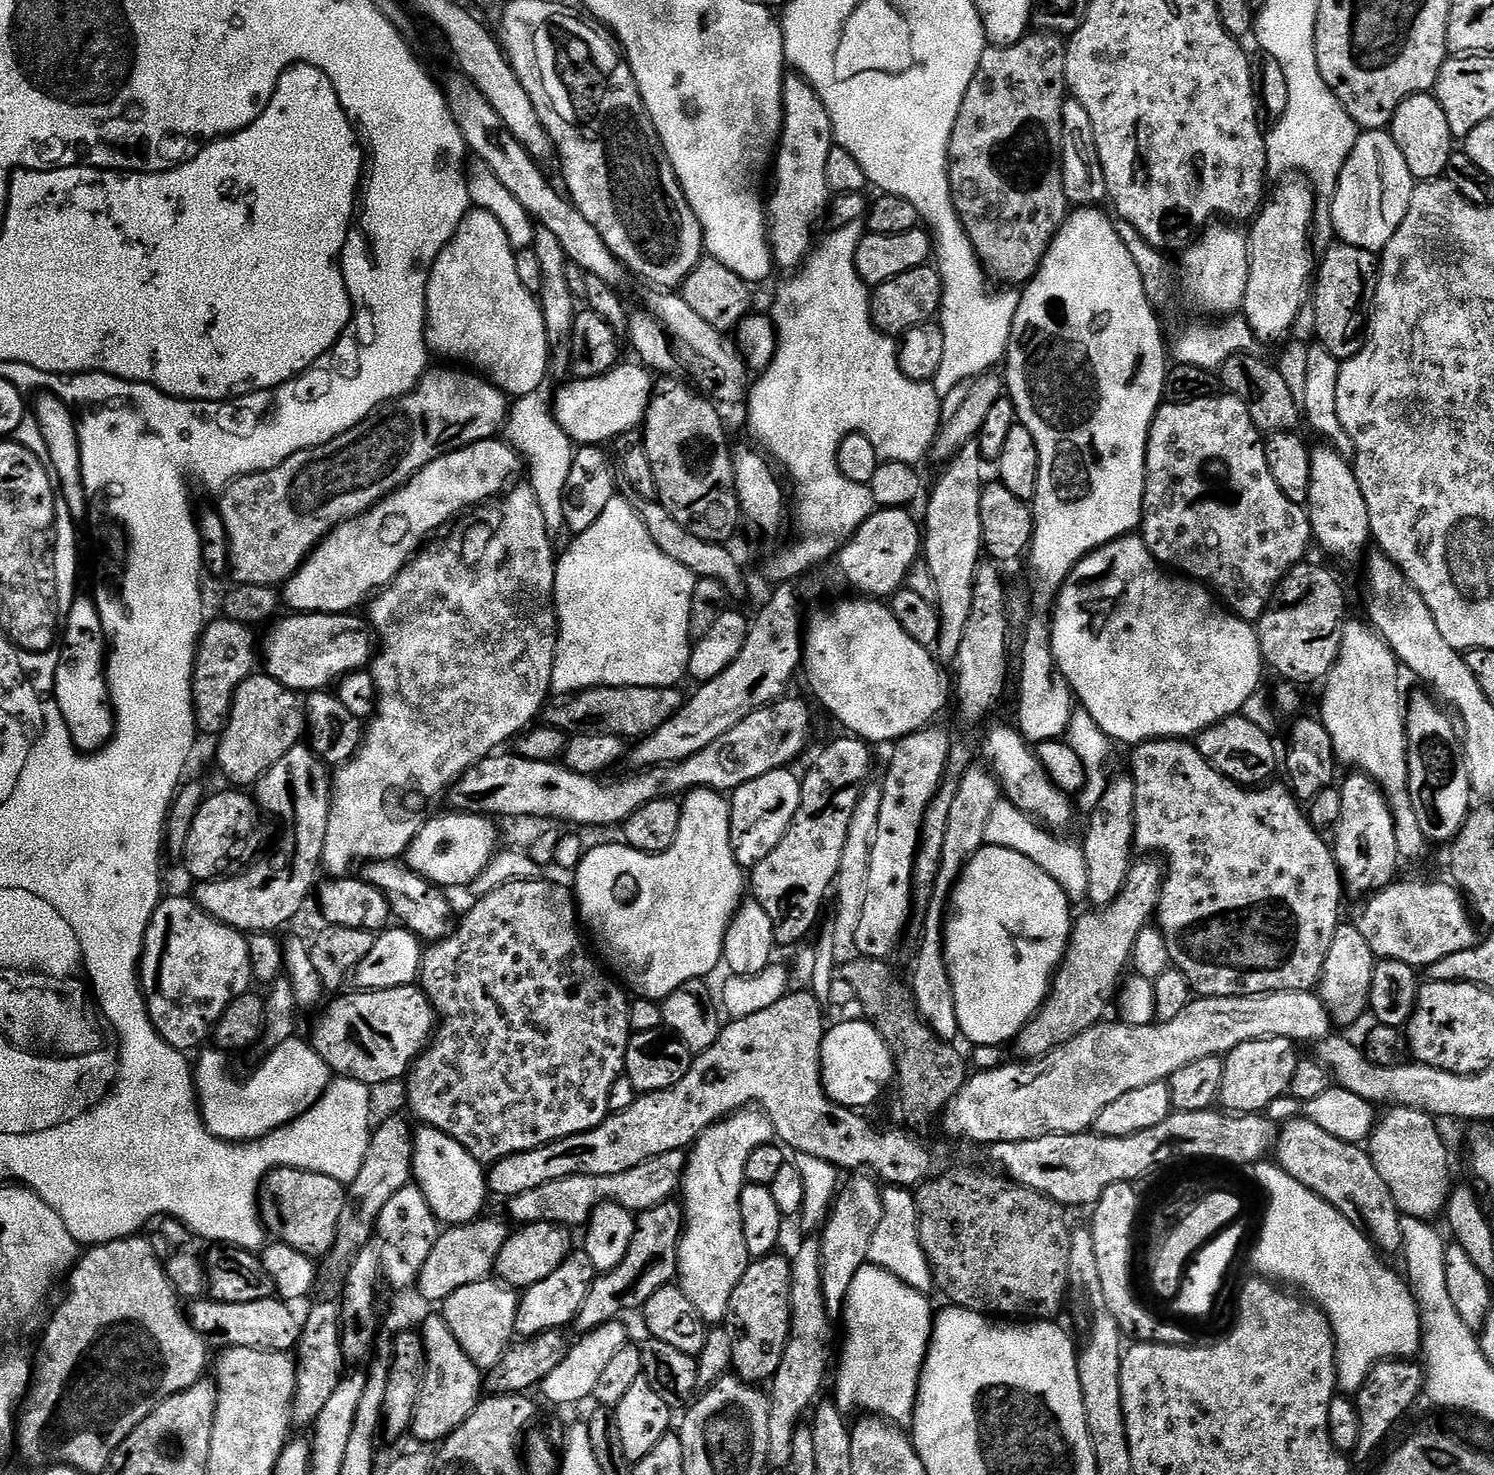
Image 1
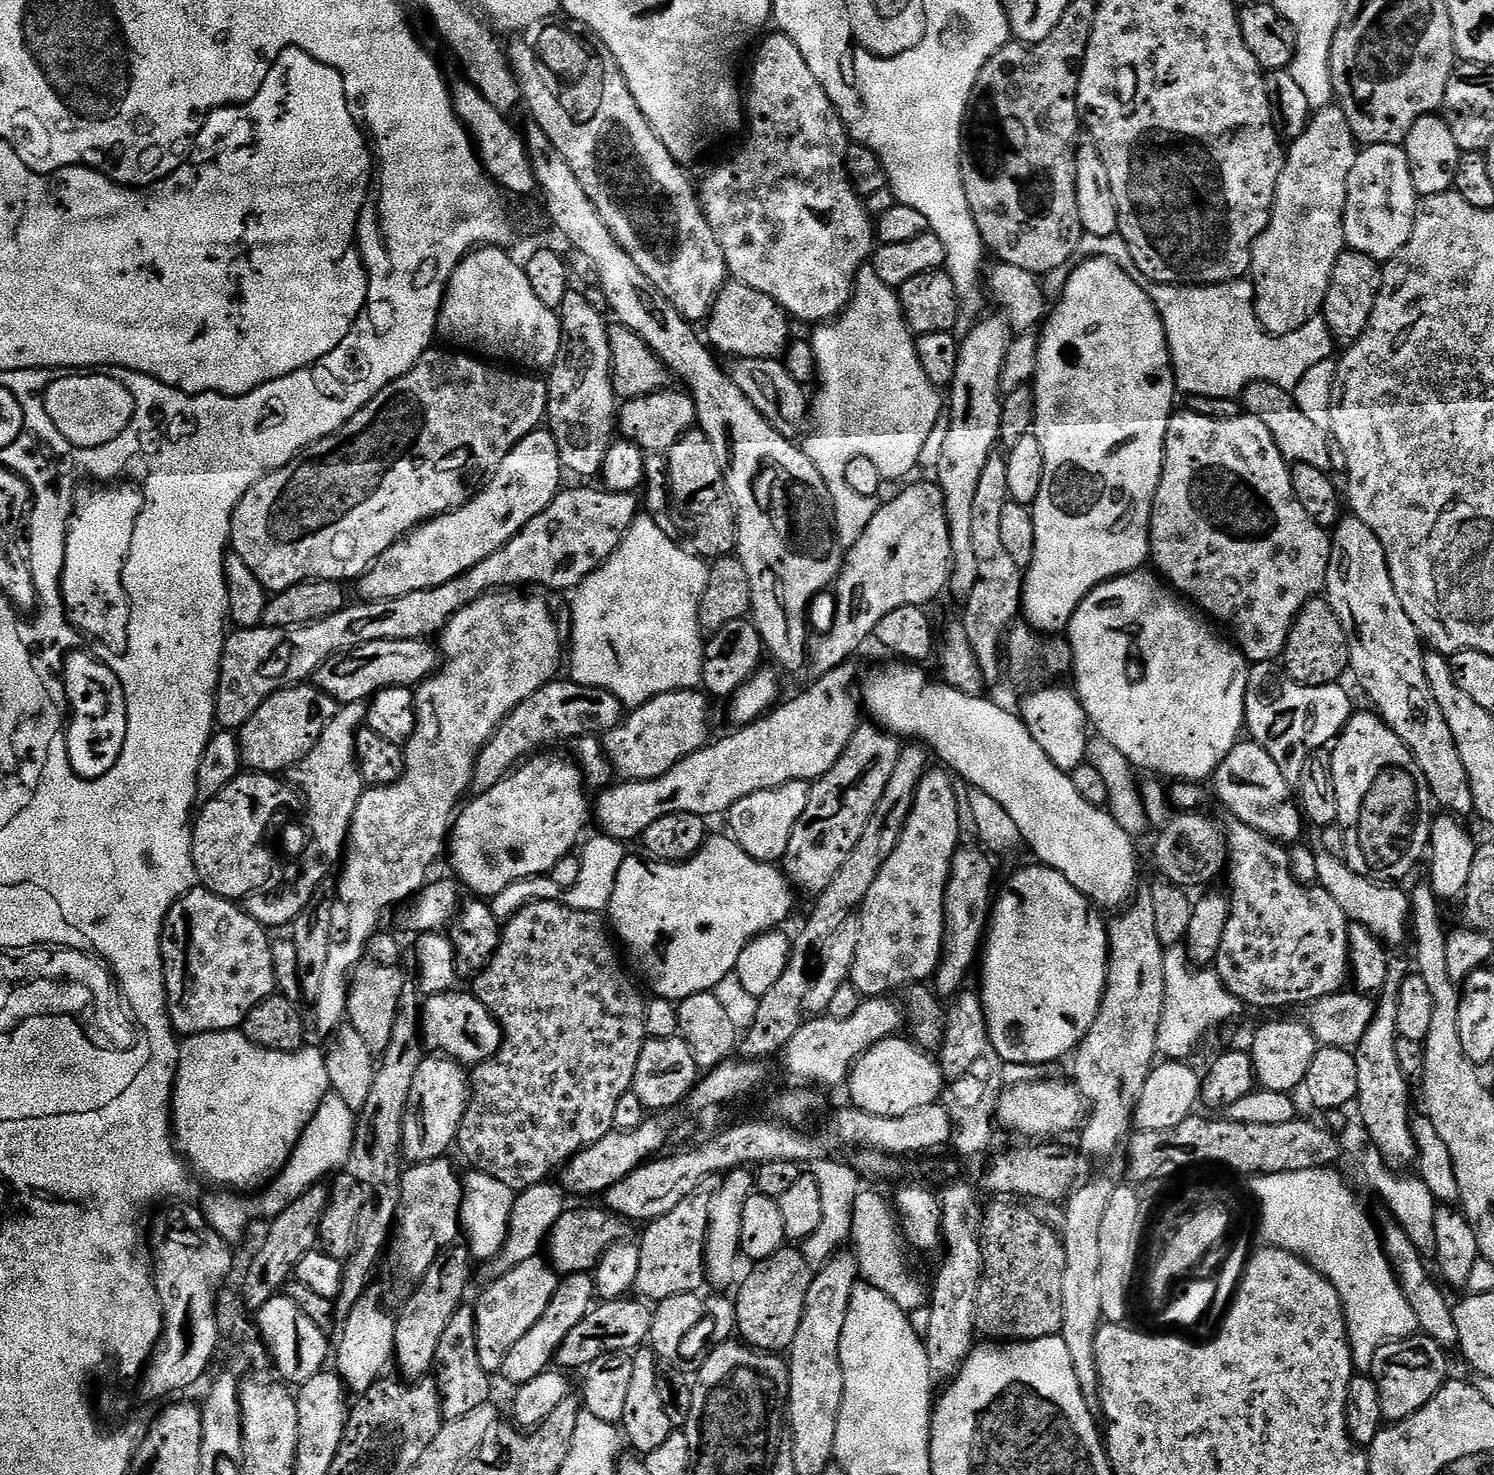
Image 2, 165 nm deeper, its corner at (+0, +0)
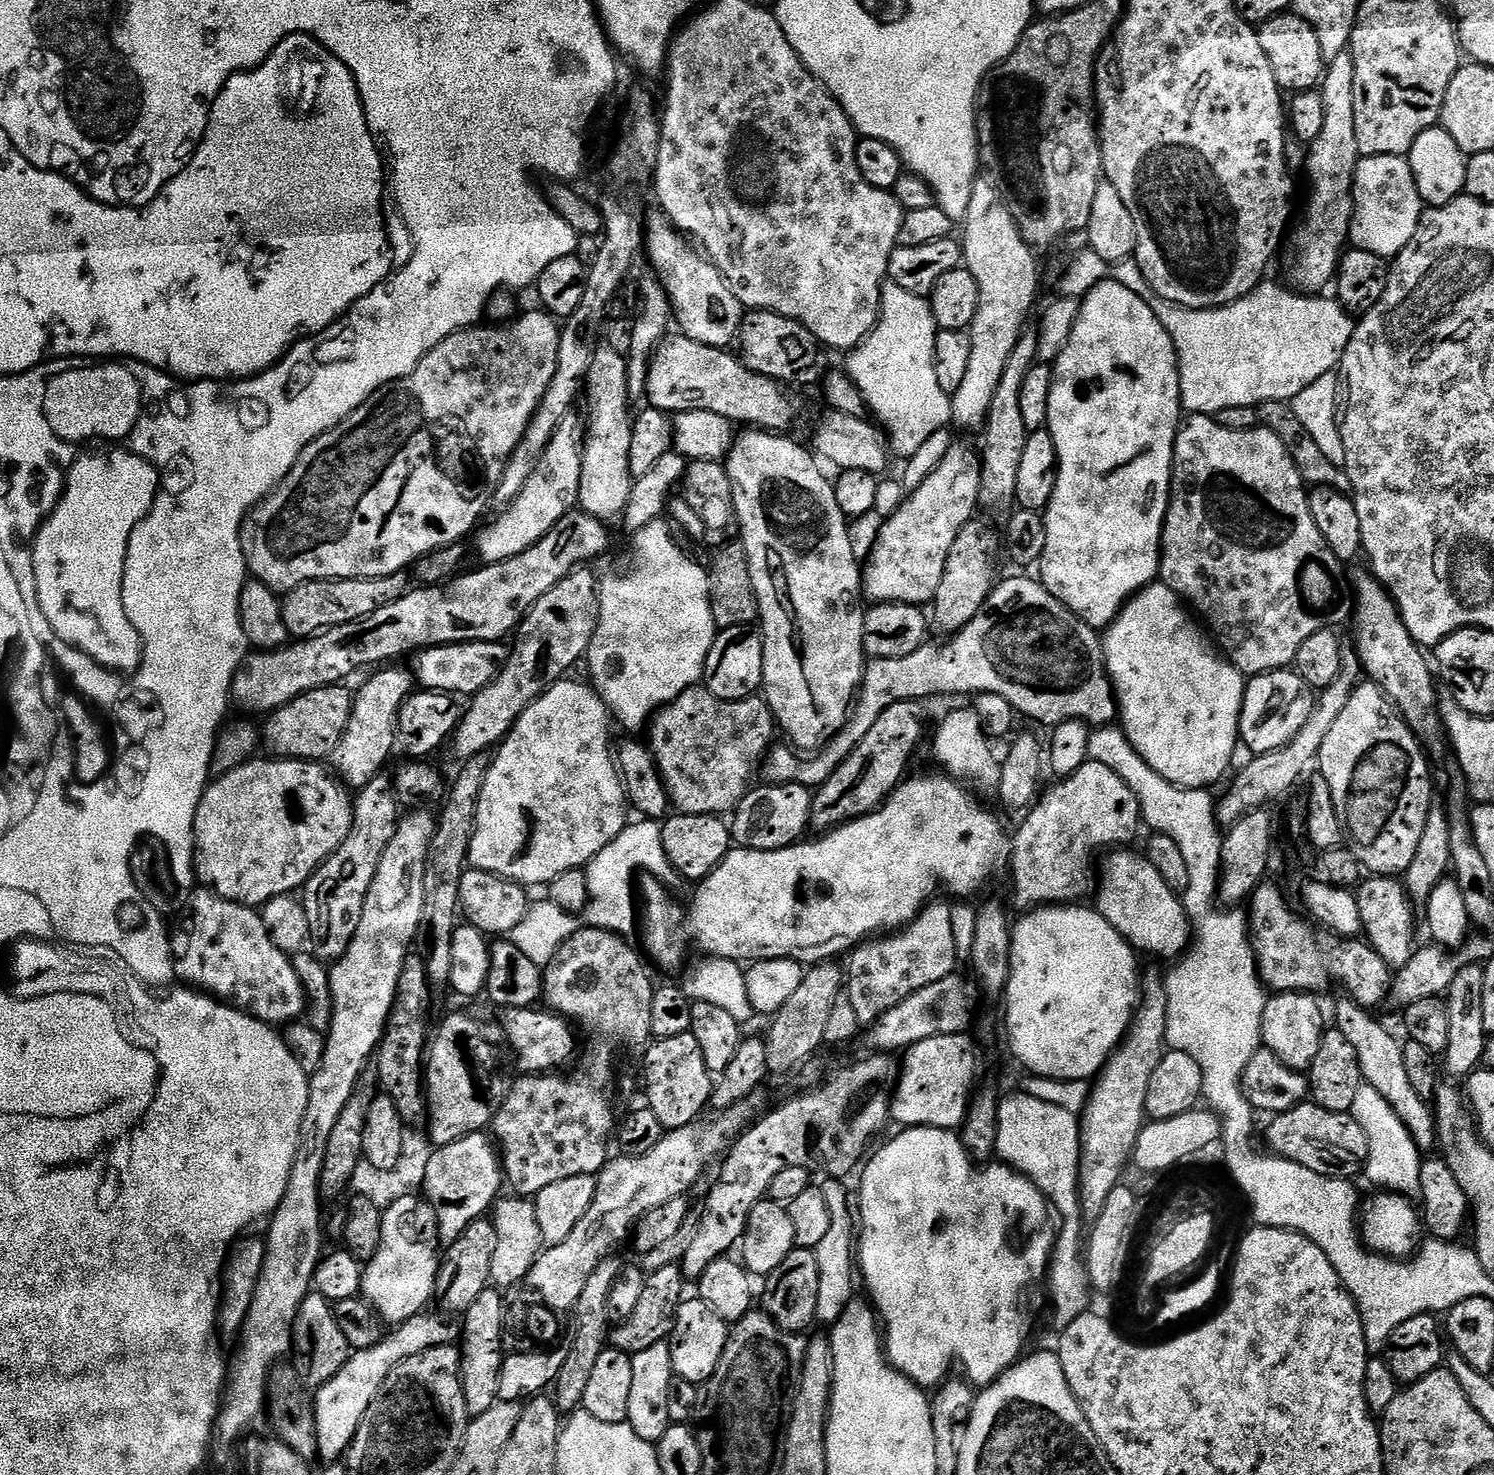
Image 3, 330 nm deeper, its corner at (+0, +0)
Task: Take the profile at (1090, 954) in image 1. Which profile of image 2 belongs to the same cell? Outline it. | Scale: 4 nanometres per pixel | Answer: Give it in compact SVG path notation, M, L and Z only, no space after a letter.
M1184 810L1173 815L1168 823L1159 829L1156 836L1156 845L1152 848L1152 860L1163 879L1174 882L1179 888L1193 890L1199 884L1208 884L1216 875L1223 873L1226 868L1226 856L1222 851L1222 832L1216 829L1216 824L1208 816L1203 816L1200 810Z

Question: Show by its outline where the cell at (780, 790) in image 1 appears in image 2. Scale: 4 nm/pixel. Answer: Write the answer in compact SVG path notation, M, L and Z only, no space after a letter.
M795 780L777 788L750 794L742 798L742 802L734 802L734 806L728 809L727 831L736 845L750 854L750 858L760 860L763 864L783 861L786 846L790 846L790 834L794 834L794 826L798 818L802 818L802 810L806 810L806 802L810 802L811 793L809 781Z

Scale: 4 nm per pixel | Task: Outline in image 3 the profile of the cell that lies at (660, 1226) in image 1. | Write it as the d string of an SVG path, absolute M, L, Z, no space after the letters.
M886 1052L868 1055L872 1056L838 1069L813 1092L778 1105L773 1112L766 1113L760 1121L757 1119L735 1137L723 1157L720 1177L709 1190L704 1209L699 1209L698 1234L694 1234L694 1242L682 1261L689 1281L699 1281L710 1262L725 1259L731 1253L728 1251L743 1241L750 1210L768 1196L770 1182L774 1182L774 1177L786 1170L786 1166L808 1168L812 1164L821 1164L832 1178L845 1178L861 1167L869 1151L868 1143L890 1124L892 1094L902 1067L895 1055Z

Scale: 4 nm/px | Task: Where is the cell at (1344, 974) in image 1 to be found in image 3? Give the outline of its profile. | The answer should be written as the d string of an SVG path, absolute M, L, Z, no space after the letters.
M1373 875L1355 889L1358 914L1362 914L1363 939L1386 962L1386 966L1399 970L1410 962L1416 944L1416 916L1407 890L1399 879Z

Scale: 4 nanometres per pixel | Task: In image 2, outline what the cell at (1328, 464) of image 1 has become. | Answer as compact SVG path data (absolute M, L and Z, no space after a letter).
M1348 514L1337 519L1331 529L1327 553L1326 599L1348 639L1351 675L1360 679L1365 694L1372 699L1371 707L1388 728L1402 738L1418 762L1431 799L1435 803L1437 800L1445 813L1457 818L1471 817L1474 809L1466 766L1462 766L1462 758L1458 758L1454 736L1438 710L1438 702L1434 702L1430 682L1426 682L1422 637L1414 622L1410 622L1410 614L1402 610L1402 602L1398 602L1382 542L1378 542L1366 522Z

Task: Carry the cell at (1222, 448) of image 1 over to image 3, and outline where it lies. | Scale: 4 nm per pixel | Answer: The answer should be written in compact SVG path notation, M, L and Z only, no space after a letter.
M1192 414L1176 431L1176 441L1172 451L1172 495L1168 502L1168 516L1164 520L1164 533L1160 535L1158 580L1159 583L1170 586L1170 590L1177 592L1181 600L1191 605L1193 609L1196 607L1208 619L1215 643L1223 649L1226 659L1245 678L1261 676L1267 672L1278 672L1295 665L1298 650L1302 642L1306 642L1306 638L1311 638L1319 632L1339 629L1339 624L1347 616L1349 619L1353 615L1354 608L1350 603L1350 580L1344 577L1345 565L1341 564L1338 558L1334 558L1334 550L1326 546L1326 538L1322 538L1318 526L1314 526L1308 493L1309 489L1298 474L1298 466L1294 466L1294 458L1290 458L1288 448L1278 438L1278 434L1274 434L1269 428L1261 426L1245 432L1235 432L1226 430L1226 426L1222 426L1211 415Z

